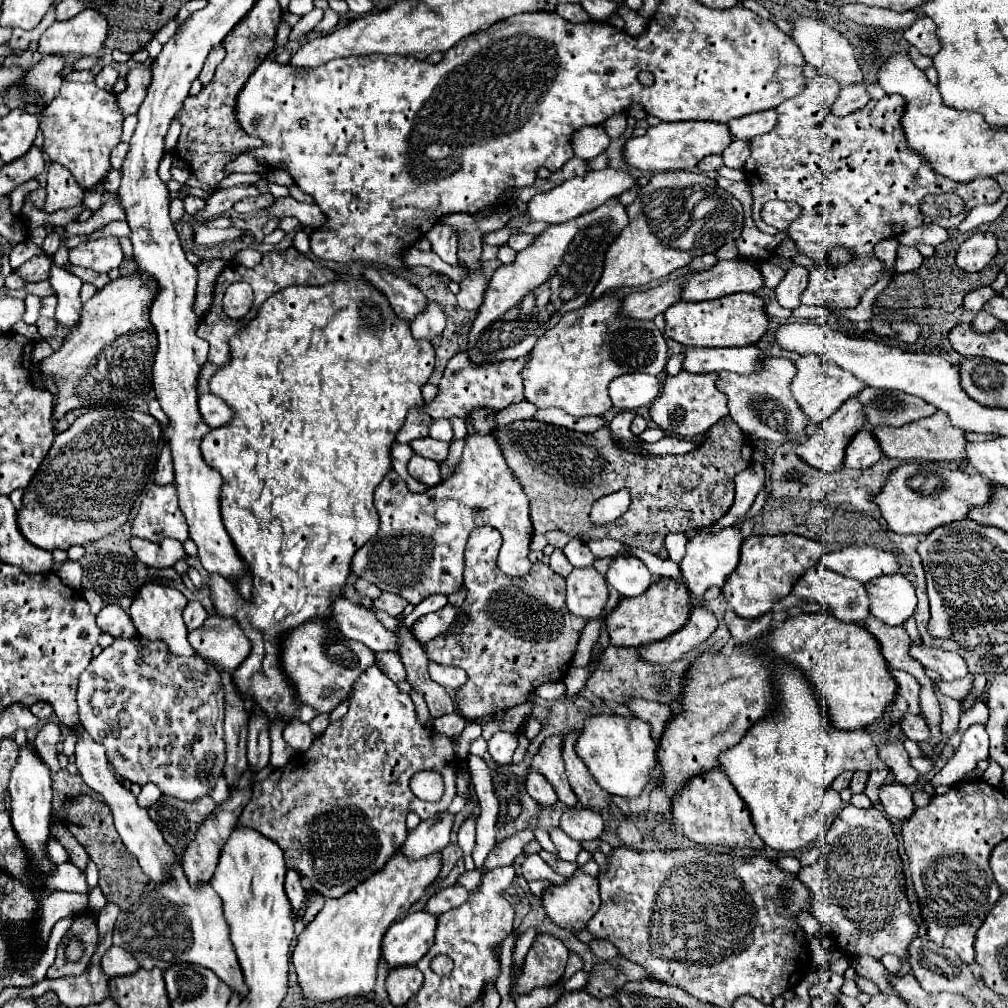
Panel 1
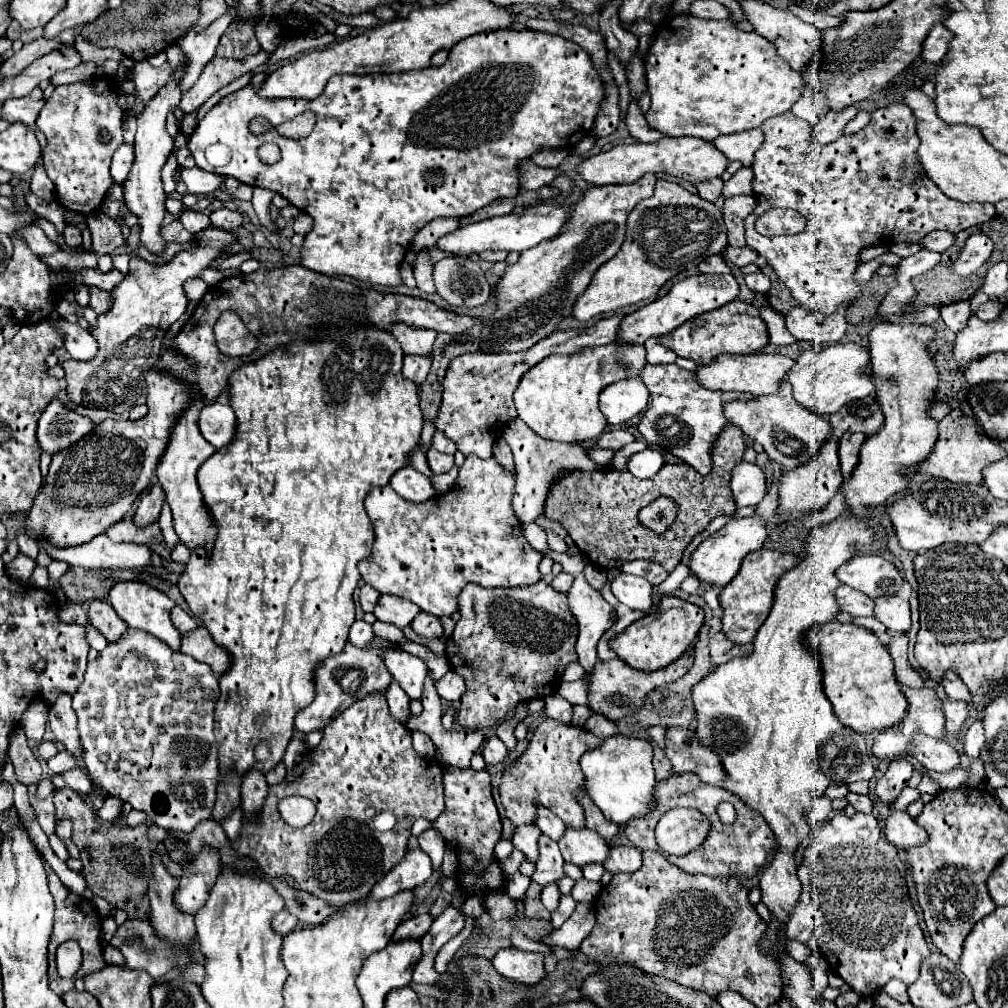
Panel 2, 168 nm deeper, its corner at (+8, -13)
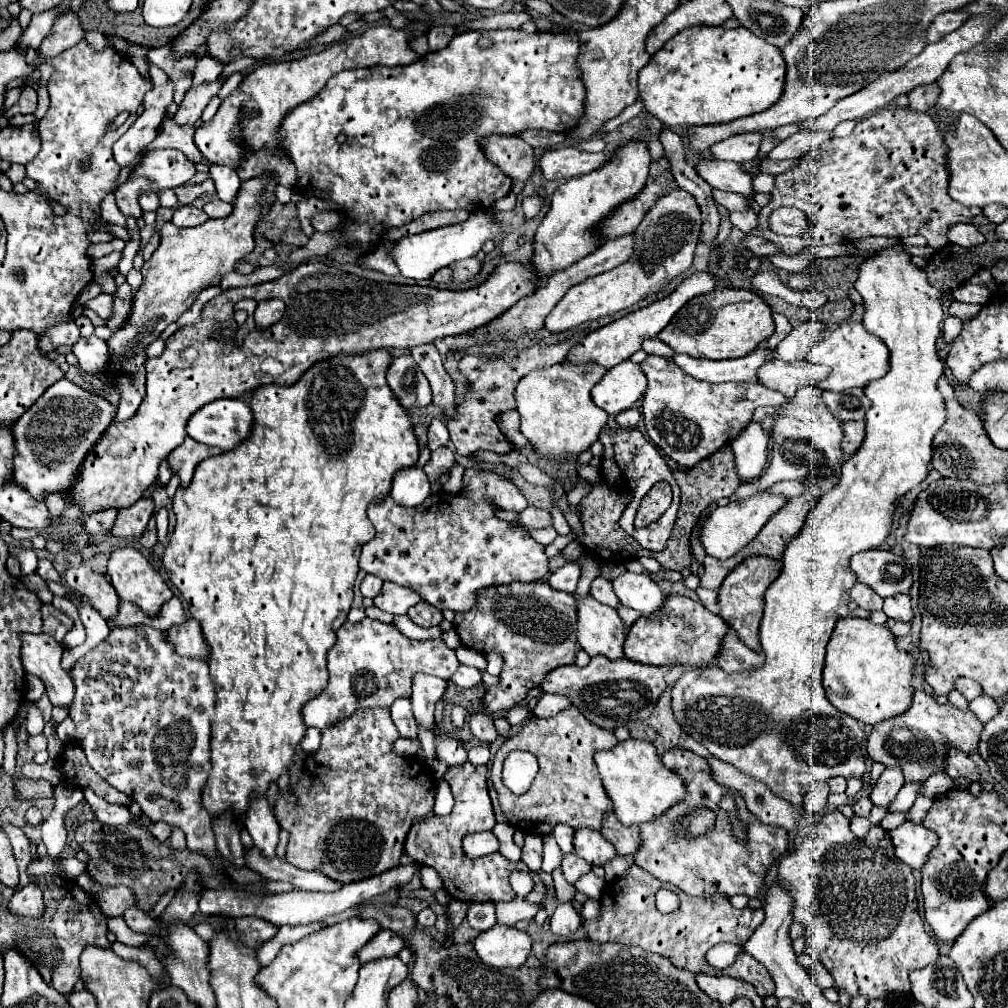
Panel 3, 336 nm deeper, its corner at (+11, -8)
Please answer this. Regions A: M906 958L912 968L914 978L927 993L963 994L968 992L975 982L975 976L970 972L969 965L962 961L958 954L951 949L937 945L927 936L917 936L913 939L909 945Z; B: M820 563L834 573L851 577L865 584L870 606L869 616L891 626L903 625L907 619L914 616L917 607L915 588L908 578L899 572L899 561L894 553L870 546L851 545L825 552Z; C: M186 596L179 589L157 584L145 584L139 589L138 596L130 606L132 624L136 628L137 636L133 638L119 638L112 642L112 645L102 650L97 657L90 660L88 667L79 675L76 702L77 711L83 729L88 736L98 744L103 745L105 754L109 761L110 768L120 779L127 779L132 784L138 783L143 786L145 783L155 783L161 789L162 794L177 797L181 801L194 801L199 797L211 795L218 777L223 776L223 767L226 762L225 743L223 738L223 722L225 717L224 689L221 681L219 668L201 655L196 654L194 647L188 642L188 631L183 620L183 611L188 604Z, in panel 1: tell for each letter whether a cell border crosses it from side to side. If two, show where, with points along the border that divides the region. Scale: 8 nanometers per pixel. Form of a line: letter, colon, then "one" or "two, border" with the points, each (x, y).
A: one
B: two, border (898, 572), (876, 576), (865, 584)
C: two, border (136, 636), (145, 637), (148, 640), (160, 640), (170, 652), (179, 656), (196, 654)

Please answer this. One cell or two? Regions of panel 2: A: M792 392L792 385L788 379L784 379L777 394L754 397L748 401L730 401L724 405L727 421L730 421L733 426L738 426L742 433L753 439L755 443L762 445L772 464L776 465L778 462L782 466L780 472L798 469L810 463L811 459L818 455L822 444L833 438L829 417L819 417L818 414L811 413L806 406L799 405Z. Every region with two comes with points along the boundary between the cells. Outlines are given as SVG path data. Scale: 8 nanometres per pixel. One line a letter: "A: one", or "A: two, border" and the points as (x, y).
A: one

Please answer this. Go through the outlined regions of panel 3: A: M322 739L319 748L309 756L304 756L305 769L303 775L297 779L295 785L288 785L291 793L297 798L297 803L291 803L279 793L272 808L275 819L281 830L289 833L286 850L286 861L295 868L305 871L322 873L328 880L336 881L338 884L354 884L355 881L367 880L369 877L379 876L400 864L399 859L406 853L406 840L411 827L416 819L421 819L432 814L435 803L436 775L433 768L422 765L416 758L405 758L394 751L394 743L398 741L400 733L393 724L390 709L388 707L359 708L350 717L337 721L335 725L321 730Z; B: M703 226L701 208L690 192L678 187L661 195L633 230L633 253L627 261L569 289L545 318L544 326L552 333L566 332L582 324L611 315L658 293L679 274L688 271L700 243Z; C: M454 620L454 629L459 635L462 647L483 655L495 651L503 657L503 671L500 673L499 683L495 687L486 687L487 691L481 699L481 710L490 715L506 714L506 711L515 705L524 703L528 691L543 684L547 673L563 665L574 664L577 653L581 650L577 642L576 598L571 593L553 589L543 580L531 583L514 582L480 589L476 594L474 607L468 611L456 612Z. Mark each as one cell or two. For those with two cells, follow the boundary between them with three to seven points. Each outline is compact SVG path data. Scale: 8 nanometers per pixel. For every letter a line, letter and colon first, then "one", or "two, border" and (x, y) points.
A: one
B: one
C: one

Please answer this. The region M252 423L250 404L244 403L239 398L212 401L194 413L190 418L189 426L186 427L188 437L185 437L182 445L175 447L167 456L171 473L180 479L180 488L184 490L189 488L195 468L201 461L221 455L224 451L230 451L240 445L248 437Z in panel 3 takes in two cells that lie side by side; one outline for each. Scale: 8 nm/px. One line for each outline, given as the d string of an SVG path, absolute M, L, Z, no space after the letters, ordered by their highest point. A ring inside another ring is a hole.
M225 398L203 405L191 416L186 430L194 441L230 451L248 437L252 423L250 404Z
M191 436L185 437L182 445L178 445L167 456L167 463L173 476L180 479L180 488L188 489L193 480L193 474L197 465L208 457L214 457L223 453L220 447L203 445L194 441Z

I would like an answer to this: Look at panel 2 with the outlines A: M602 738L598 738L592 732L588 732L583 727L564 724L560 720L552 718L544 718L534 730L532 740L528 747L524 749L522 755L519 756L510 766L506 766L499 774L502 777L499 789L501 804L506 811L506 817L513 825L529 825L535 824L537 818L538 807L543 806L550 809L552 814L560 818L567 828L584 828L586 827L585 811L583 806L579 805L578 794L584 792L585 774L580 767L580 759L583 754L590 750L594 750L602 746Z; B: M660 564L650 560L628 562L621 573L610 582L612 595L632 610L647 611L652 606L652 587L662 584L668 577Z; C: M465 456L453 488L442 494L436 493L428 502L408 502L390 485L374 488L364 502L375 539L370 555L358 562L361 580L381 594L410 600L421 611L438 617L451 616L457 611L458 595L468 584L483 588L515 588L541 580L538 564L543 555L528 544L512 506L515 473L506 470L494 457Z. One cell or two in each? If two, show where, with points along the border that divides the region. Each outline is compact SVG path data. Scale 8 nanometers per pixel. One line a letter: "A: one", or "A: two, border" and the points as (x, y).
A: one
B: two, border (621, 572), (644, 577), (653, 585)
C: one

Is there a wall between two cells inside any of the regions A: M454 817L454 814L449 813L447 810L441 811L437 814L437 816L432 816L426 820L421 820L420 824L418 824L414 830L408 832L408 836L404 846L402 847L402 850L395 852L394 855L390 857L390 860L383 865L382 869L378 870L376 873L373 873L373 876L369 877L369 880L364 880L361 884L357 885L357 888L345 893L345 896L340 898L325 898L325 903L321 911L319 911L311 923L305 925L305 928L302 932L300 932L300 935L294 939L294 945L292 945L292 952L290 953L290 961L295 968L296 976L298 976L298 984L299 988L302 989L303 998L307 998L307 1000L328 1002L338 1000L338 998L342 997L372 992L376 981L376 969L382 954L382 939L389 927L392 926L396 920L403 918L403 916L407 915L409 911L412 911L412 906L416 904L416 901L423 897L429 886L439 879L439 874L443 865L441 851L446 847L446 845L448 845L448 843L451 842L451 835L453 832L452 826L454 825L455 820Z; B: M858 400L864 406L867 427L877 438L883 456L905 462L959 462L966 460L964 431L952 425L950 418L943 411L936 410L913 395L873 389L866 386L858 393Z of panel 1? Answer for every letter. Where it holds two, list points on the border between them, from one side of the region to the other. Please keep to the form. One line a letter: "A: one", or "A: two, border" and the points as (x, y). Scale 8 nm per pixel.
A: two, border (402, 849), (408, 856), (415, 858), (428, 855), (431, 852), (440, 852)
B: two, border (937, 410), (929, 416), (901, 426), (881, 425), (871, 430)

